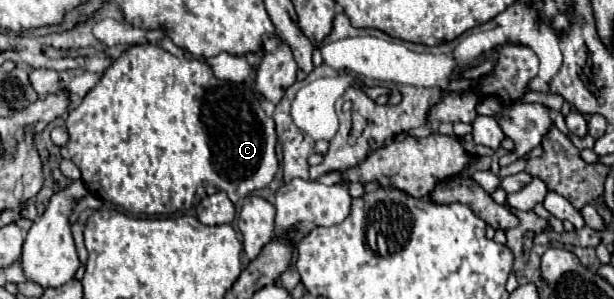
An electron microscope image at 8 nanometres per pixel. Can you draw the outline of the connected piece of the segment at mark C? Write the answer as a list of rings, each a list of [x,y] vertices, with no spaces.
[[[165,28],[149,30],[143,44],[133,44],[131,48],[127,48],[103,72],[103,76],[95,84],[95,88],[89,90],[87,96],[83,98],[83,102],[75,110],[69,112],[69,116],[65,120],[65,126],[67,126],[67,132],[69,132],[69,142],[61,148],[61,156],[67,158],[67,160],[73,160],[79,166],[79,170],[83,174],[83,182],[93,196],[107,200],[115,206],[121,206],[123,210],[127,210],[131,214],[169,216],[169,214],[175,214],[175,212],[187,212],[187,210],[195,208],[205,196],[211,196],[215,192],[227,192],[231,202],[237,204],[241,198],[253,194],[255,190],[265,188],[275,178],[275,172],[279,168],[279,160],[277,160],[277,152],[275,152],[275,144],[277,144],[275,120],[265,114],[265,110],[261,106],[261,98],[247,84],[239,84],[239,82],[231,82],[231,80],[219,80],[219,78],[215,78],[215,74],[213,74],[213,70],[207,62],[195,60],[195,58],[189,60],[185,56],[175,56],[171,52],[165,52],[165,48],[159,44],[163,38],[167,38]]]

